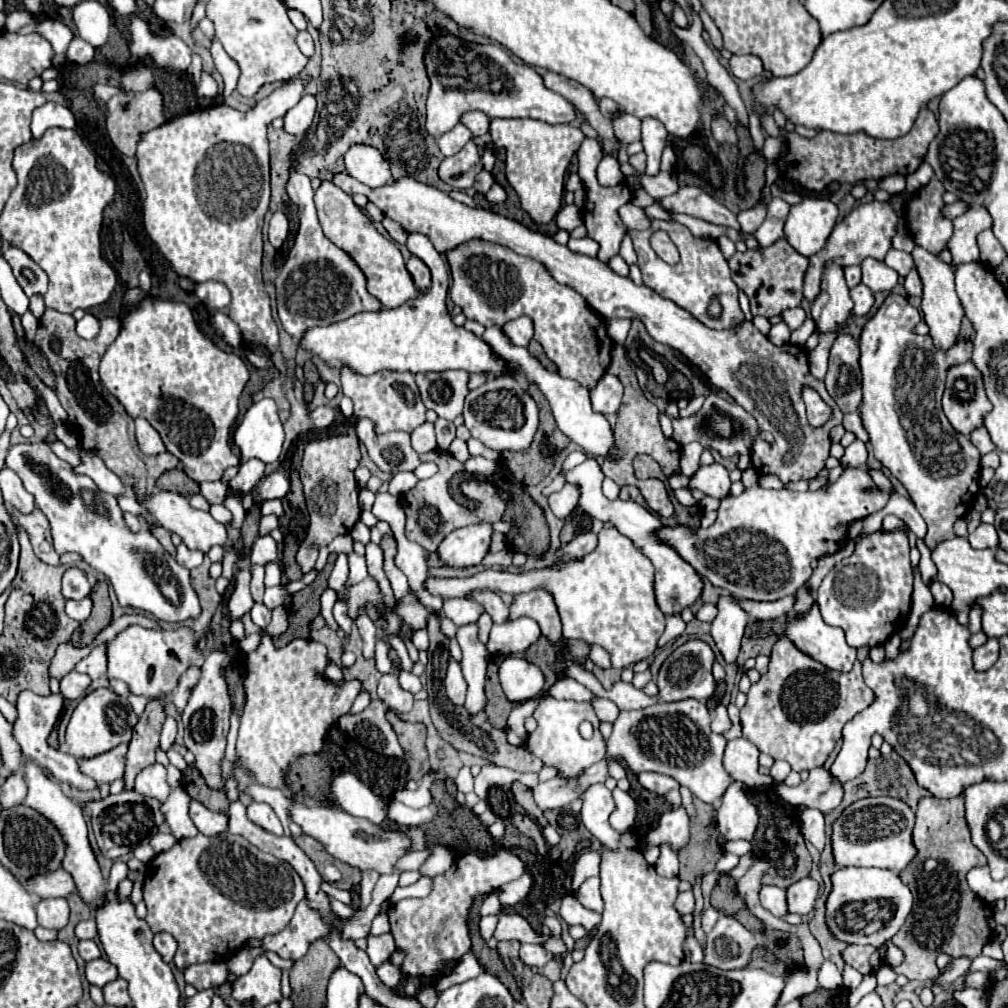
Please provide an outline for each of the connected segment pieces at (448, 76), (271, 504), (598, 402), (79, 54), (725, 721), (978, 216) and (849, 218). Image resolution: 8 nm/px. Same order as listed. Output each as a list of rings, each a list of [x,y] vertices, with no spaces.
[[[451,36],[447,40],[439,38],[427,50],[427,74],[431,80],[431,90],[427,98],[427,122],[425,132],[439,138],[443,132],[451,130],[463,112],[481,110],[491,120],[493,118],[537,118],[549,124],[571,122],[577,118],[573,104],[563,96],[547,90],[541,76],[525,64],[515,64],[511,56],[501,46],[481,46],[465,44],[463,40]]]
[[[263,500],[261,504],[261,514],[277,514],[281,516],[283,514],[283,506],[281,506],[281,500]]]
[[[605,374],[599,380],[597,388],[591,392],[593,410],[599,414],[613,414],[619,410],[621,396],[623,396],[623,384],[619,382],[619,378],[613,374]]]
[[[73,38],[73,42],[69,44],[69,62],[73,62],[73,64],[91,62],[93,54],[95,54],[95,48],[81,38]]]
[[[719,704],[711,714],[711,730],[718,734],[725,734],[731,725],[726,706]]]
[[[969,208],[965,214],[957,216],[953,220],[953,236],[949,242],[949,252],[953,256],[951,266],[967,264],[967,262],[979,262],[979,248],[975,242],[975,236],[991,228],[991,216],[985,208]]]
[[[867,202],[859,204],[855,210],[851,210],[831,232],[825,248],[809,258],[809,268],[805,274],[805,288],[803,294],[809,302],[813,302],[819,296],[821,290],[821,278],[823,270],[829,264],[839,264],[839,266],[849,266],[849,264],[861,264],[863,258],[873,256],[875,260],[883,260],[887,250],[891,250],[891,238],[895,236],[895,224],[897,224],[897,214],[887,202]]]

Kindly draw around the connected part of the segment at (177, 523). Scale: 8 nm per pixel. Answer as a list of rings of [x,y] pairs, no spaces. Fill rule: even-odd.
[[[155,492],[153,496],[145,498],[145,508],[155,516],[155,520],[163,526],[169,528],[169,532],[175,532],[177,536],[181,536],[181,540],[185,542],[185,546],[189,550],[201,550],[201,552],[209,552],[211,546],[225,546],[227,542],[227,528],[213,520],[213,516],[209,512],[201,512],[189,506],[187,498],[173,494],[173,492]]]

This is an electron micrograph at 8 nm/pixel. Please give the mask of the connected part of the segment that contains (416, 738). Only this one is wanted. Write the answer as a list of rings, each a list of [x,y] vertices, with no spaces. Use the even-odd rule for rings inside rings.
[[[387,712],[387,720],[399,736],[399,744],[405,750],[405,760],[409,764],[409,776],[421,780],[429,772],[429,760],[425,750],[425,726],[419,722],[405,722],[397,714]]]

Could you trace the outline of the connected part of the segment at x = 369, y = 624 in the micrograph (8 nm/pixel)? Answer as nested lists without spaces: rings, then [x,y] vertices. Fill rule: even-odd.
[[[363,610],[363,614],[359,614],[359,618],[355,618],[355,624],[357,624],[359,634],[363,638],[363,654],[365,654],[365,658],[371,658],[375,652],[377,628],[375,628],[373,620],[367,616],[367,610]]]

